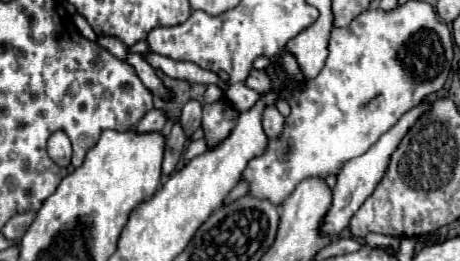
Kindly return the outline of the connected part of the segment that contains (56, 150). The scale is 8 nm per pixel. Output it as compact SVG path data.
M57 132L47 142L47 152L57 166L67 168L71 164L71 142L65 132Z

